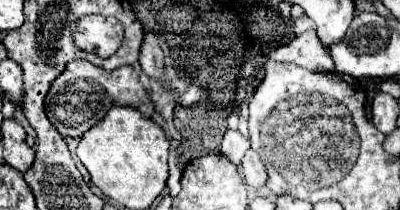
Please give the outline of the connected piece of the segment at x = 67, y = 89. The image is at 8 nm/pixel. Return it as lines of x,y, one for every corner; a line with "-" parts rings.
77,59
71,61
65,67
65,71
53,81
45,99
45,113
63,137
81,137
87,129
99,123
105,117
105,113
115,105
137,107
145,117
151,117
155,113
151,95
141,85
133,67
125,65
115,71
105,71
103,67
95,67
85,59

